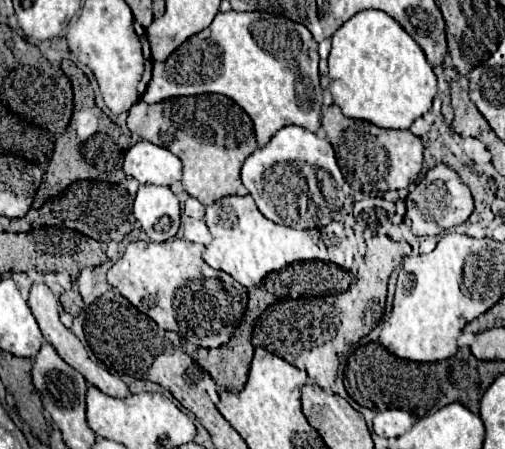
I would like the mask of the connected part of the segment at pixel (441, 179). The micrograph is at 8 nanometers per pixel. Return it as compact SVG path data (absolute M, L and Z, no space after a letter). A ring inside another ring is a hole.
M437 165L415 185L415 191L411 191L405 199L407 203L407 215L411 223L411 231L415 235L441 235L449 227L457 227L467 221L467 217L473 213L473 197L469 187L461 181L461 177L451 171L447 165Z

